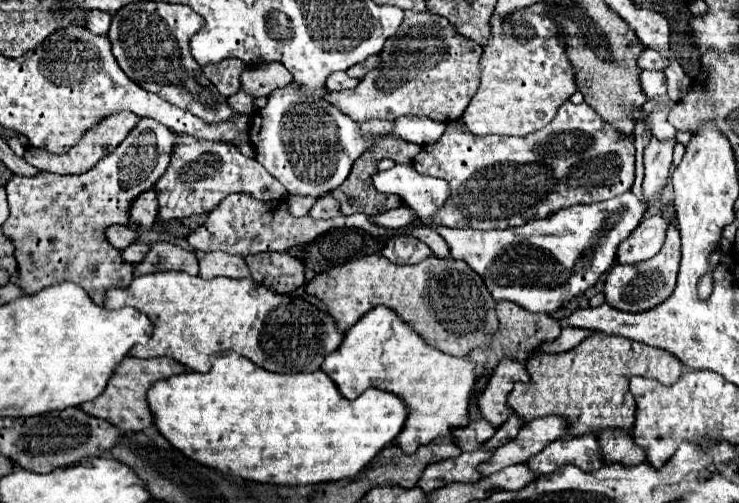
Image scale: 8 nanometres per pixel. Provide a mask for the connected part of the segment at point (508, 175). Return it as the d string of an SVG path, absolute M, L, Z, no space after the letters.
M565 102L545 128L521 138L473 136L457 130L455 122L451 122L447 124L441 140L421 148L421 152L413 158L413 168L421 174L443 178L449 184L451 194L433 218L427 222L415 218L415 222L409 226L437 224L447 228L493 230L521 226L531 220L547 218L561 208L575 204L593 204L629 192L635 180L635 146L633 140L625 138L613 126L605 124L589 104L583 102L575 106L571 102Z

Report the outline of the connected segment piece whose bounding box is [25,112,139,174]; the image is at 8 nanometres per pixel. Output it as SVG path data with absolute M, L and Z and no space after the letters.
M119 112L119 114L115 114L115 116L109 116L109 118L101 120L101 122L99 122L95 128L91 128L91 130L81 138L81 142L79 142L75 148L71 148L69 152L65 152L65 154L49 154L49 152L45 152L45 150L41 150L41 148L27 146L27 150L25 150L25 160L27 160L31 166L39 168L41 172L53 172L53 174L83 174L83 172L87 172L87 170L91 170L101 158L105 158L107 154L111 154L111 152L125 140L125 136L129 136L129 132L135 128L137 120L139 120L139 116L135 116L133 112Z

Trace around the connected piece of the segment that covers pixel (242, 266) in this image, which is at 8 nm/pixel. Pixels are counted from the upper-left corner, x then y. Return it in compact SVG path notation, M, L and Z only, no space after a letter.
M209 252L199 260L199 276L201 278L215 278L215 276L227 276L227 278L249 278L249 268L243 260L243 256L233 256L227 252Z

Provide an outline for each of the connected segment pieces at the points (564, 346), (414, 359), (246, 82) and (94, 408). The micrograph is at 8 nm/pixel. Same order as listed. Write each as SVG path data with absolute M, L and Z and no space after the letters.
M563 328L561 336L555 342L549 342L541 348L541 352L547 354L561 354L567 352L571 348L575 348L577 344L581 344L581 340L585 340L591 332L589 330L581 330L581 328Z
M377 306L369 310L353 328L345 332L345 340L341 342L341 348L337 352L331 352L325 358L325 364L321 364L321 370L335 382L337 390L341 392L343 398L355 400L359 394L363 394L367 388L379 388L387 390L399 398L403 398L407 406L407 420L403 432L397 434L397 444L403 452L415 452L419 444L429 444L437 436L451 436L453 428L463 428L469 424L467 416L467 406L469 406L469 396L475 386L475 366L469 358L455 358L449 354L443 354L441 350L425 344L421 336L407 324L403 322L393 310Z
M265 64L247 68L247 76L241 76L241 90L251 96L269 96L275 88L283 88L293 78L283 64Z
M125 356L121 366L117 366L113 376L109 378L109 384L107 384L105 392L101 396L97 396L95 400L81 404L79 408L85 410L87 414L95 416L95 418L107 420L109 424L113 424L121 432L151 428L153 426L153 416L151 416L151 410L149 410L147 400L145 400L145 394L147 394L149 386L155 384L157 380L165 380L169 376L183 374L183 372L187 372L187 368L179 362L175 362L173 358L147 358L147 360L143 360L143 358Z

